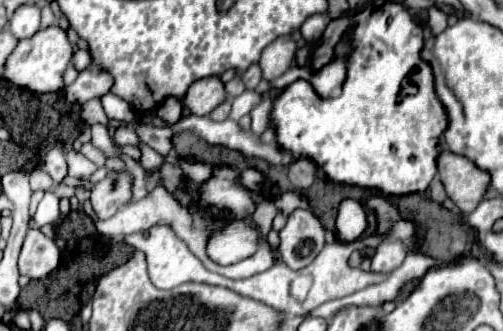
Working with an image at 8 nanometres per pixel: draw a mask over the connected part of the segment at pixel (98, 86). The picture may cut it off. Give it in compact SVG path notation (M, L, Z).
M84 70L78 74L78 78L66 86L64 96L68 102L78 102L84 104L92 98L100 98L110 92L112 86L112 76L108 72L92 72Z

